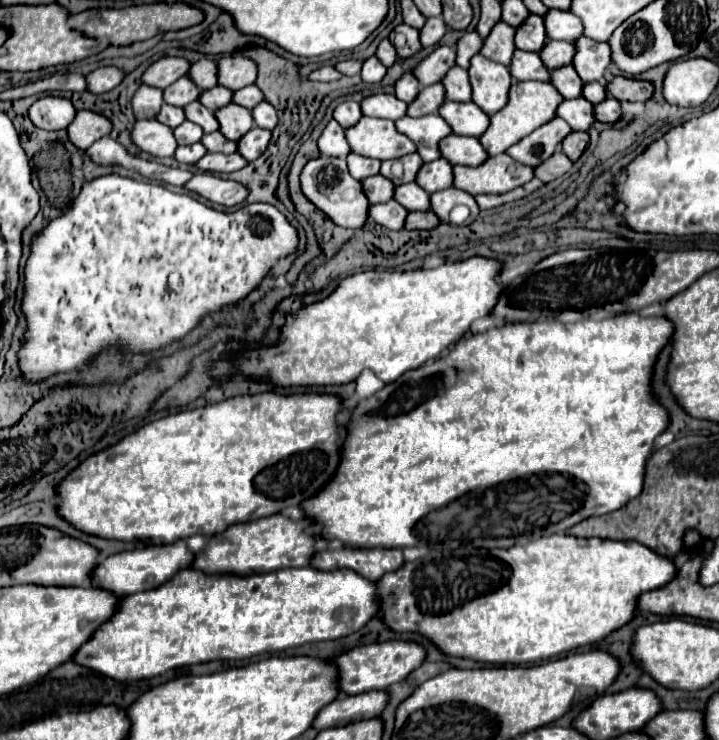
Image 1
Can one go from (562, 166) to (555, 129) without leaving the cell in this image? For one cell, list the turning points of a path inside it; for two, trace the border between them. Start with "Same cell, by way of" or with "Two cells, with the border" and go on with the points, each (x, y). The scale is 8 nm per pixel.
Two cells, with the border (533, 167), (536, 167), (538, 164), (543, 163), (543, 161), (550, 158), (550, 156), (555, 155), (557, 147), (560, 146)

